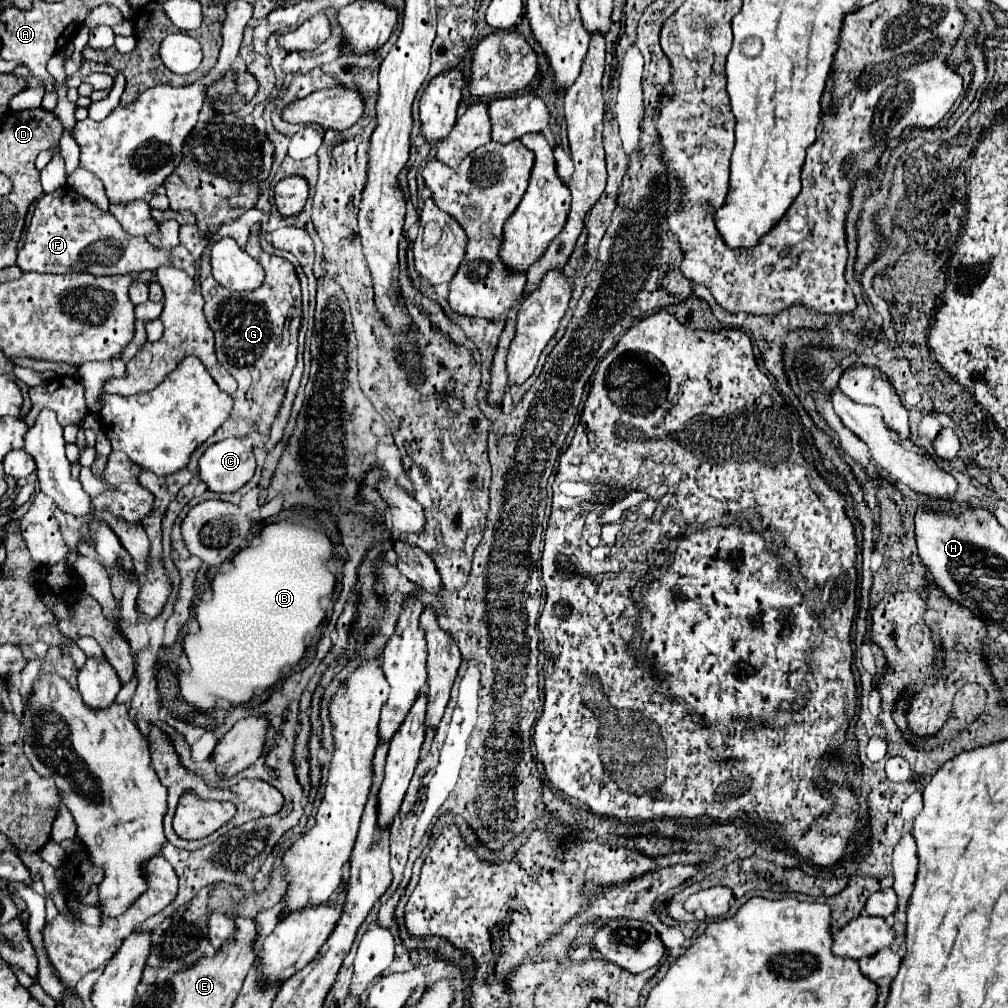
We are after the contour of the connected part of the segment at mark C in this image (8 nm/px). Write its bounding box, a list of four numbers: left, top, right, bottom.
[199,437,255,493]

